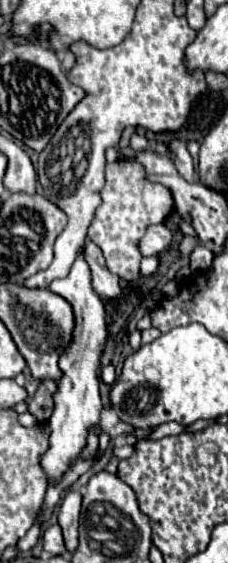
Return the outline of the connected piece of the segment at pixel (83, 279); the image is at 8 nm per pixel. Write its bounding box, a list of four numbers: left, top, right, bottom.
[41,254,107,484]

